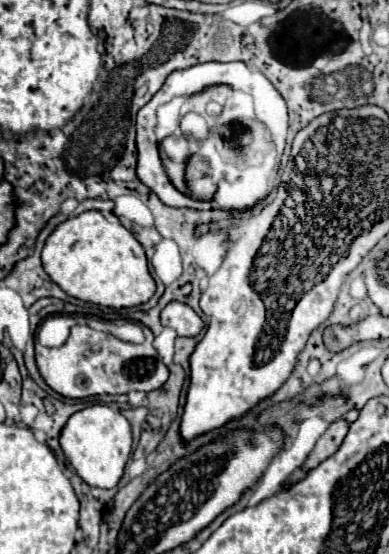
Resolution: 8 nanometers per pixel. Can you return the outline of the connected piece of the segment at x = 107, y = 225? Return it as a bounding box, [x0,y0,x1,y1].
[42,210,156,308]

